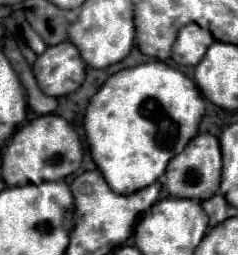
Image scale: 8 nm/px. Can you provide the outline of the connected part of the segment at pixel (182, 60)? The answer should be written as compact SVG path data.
M186 24L178 30L172 44L172 60L180 66L196 66L206 54L206 48L214 42L212 34L198 24Z

